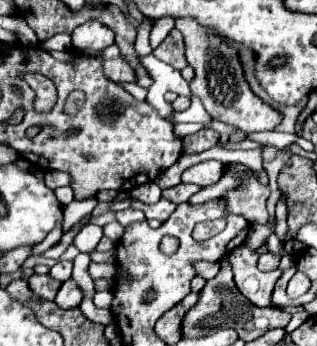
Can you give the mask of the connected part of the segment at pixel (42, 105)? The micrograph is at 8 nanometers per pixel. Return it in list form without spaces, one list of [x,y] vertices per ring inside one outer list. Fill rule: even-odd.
[[[25,72],[23,80],[36,92],[35,110],[37,112],[49,112],[56,102],[57,90],[52,80],[39,74]]]

